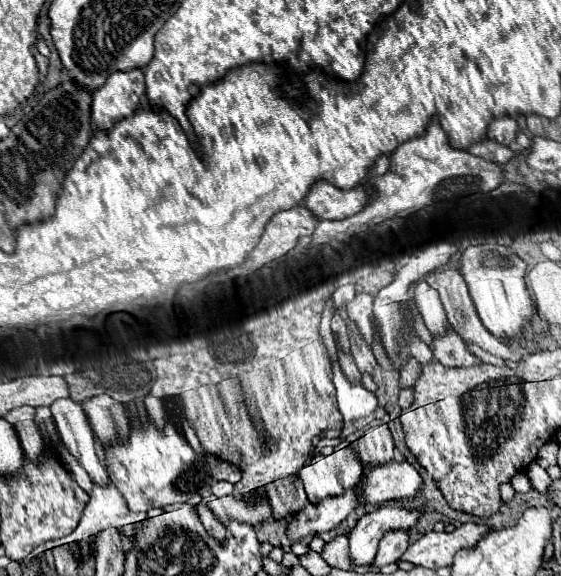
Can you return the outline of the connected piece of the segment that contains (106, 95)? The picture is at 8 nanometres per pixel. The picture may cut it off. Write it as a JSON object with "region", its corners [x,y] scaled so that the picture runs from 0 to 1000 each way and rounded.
{"region":[[[257,120],[200,127],[164,165],[164,224],[196,224],[210,207],[232,203],[257,158]]]}

